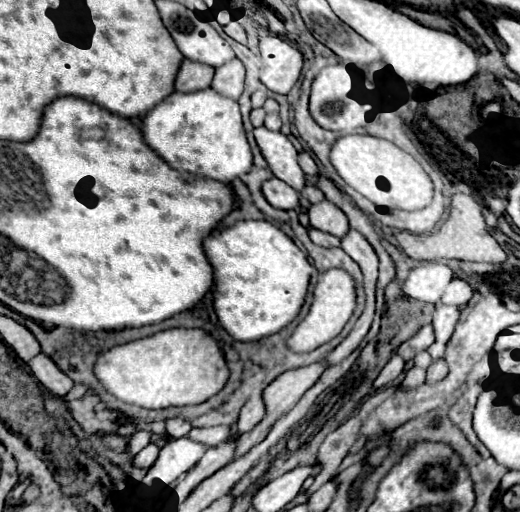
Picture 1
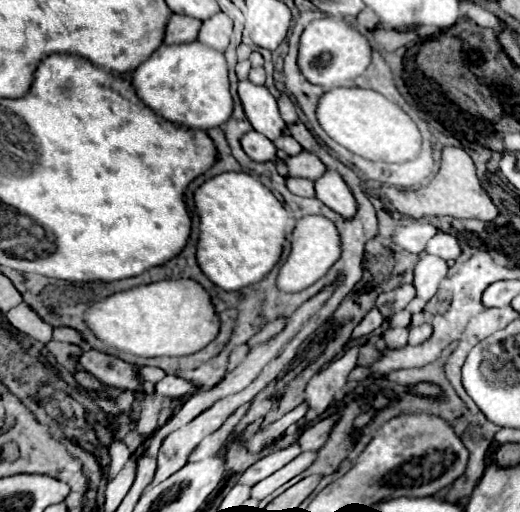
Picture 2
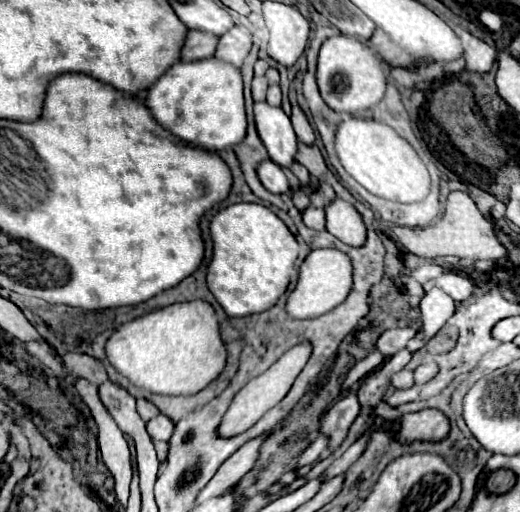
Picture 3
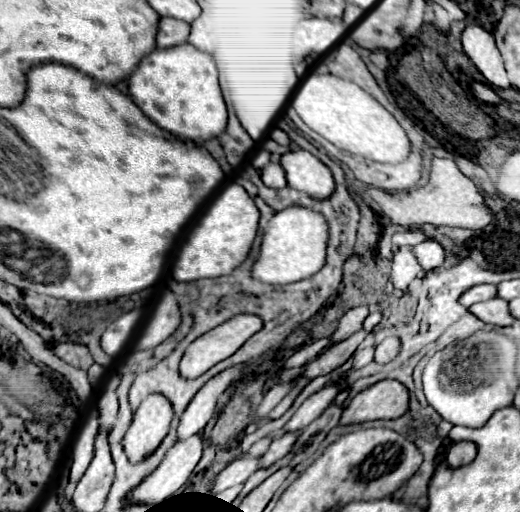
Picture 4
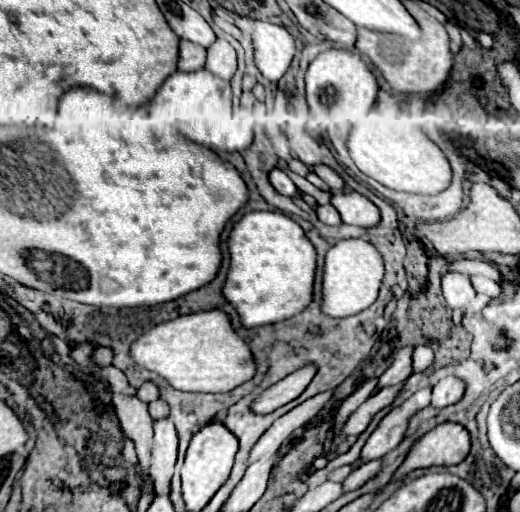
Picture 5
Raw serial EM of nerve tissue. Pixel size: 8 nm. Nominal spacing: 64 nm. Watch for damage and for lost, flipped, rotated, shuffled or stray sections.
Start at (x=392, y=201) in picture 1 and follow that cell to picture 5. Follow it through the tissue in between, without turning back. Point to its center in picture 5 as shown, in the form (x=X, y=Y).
(x=392, y=154)

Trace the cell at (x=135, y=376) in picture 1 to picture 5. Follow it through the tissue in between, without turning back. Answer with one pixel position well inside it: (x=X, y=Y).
(x=197, y=353)

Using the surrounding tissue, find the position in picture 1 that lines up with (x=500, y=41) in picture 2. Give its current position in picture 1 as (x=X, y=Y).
(x=517, y=96)

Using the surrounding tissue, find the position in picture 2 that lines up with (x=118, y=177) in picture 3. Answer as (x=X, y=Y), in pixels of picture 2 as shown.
(x=112, y=151)

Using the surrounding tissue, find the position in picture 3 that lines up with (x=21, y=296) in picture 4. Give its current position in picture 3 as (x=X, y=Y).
(x=29, y=300)

